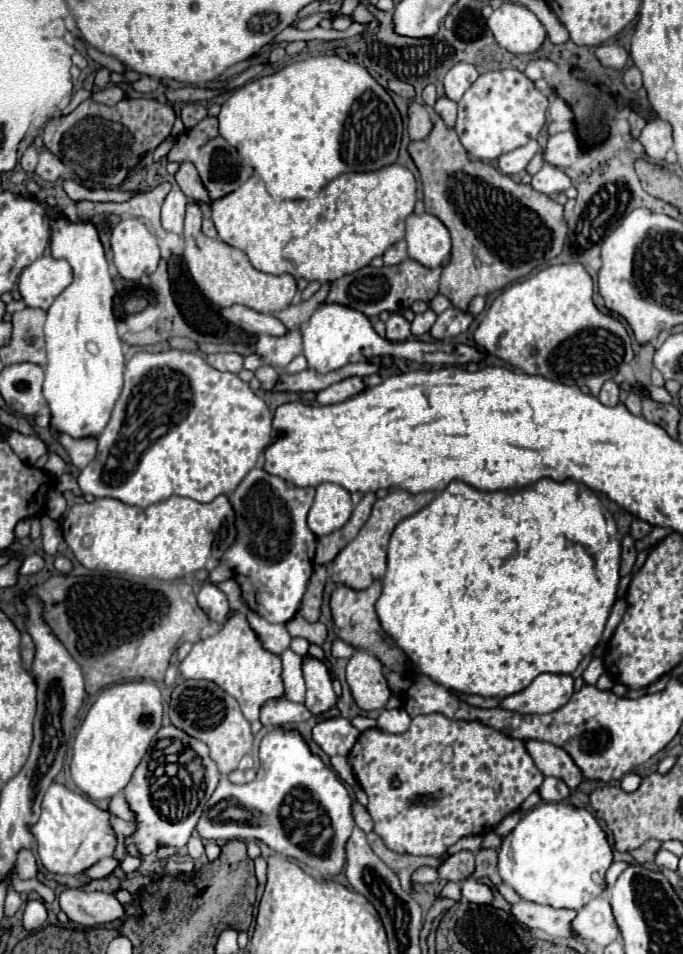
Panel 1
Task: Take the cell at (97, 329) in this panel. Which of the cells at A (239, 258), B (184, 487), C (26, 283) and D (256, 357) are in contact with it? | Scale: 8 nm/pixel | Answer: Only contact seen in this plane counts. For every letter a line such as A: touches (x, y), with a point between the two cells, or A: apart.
A: apart
B: touches (111, 413)
C: touches (72, 276)
D: apart

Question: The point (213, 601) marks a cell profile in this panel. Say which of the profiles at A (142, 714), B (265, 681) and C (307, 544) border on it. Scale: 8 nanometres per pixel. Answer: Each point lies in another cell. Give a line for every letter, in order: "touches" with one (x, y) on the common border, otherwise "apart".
A: apart
B: touches (226, 597)
C: touches (210, 583)

